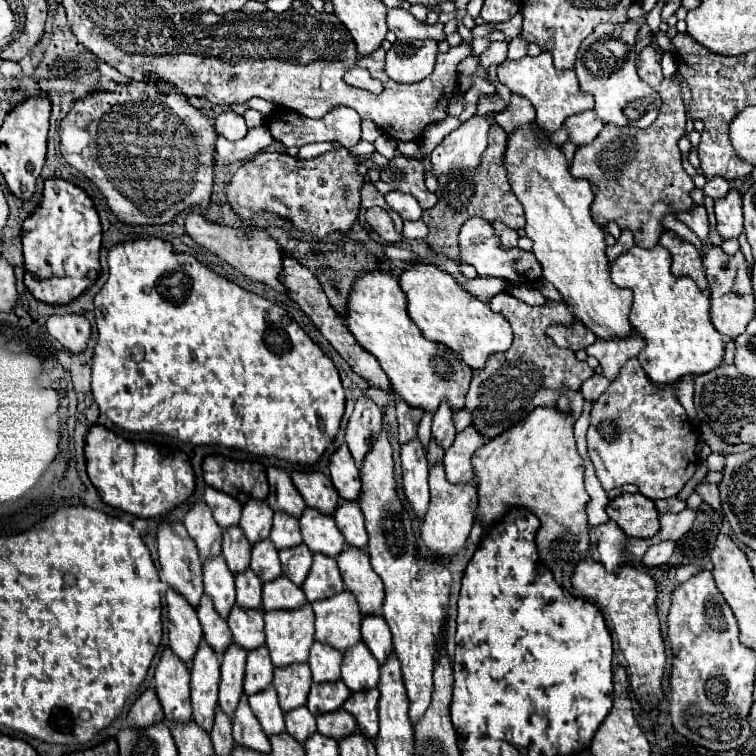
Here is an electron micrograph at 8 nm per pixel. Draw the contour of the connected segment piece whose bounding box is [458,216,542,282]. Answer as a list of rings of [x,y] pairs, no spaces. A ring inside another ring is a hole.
[[[474,216],[462,224],[460,236],[458,236],[458,246],[460,246],[460,262],[474,266],[478,270],[480,278],[484,278],[484,276],[486,278],[502,278],[508,282],[516,282],[520,276],[528,278],[530,282],[536,282],[542,278],[542,268],[534,260],[534,254],[520,250],[518,246],[504,248],[500,244],[500,238],[496,236],[496,230],[492,228],[492,224],[486,222],[484,218]]]

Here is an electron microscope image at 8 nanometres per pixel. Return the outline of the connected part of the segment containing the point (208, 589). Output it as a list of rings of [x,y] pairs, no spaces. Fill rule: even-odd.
[[[208,556],[202,564],[204,570],[204,592],[214,600],[214,608],[222,618],[230,614],[236,602],[234,574],[228,570],[224,556]]]

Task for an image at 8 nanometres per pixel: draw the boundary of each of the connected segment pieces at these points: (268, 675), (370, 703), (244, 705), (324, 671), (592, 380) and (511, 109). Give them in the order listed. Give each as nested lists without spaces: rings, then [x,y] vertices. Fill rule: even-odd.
[[[262,646],[262,648],[250,650],[248,658],[246,658],[244,692],[250,696],[250,694],[264,690],[272,682],[272,676],[274,676],[274,666],[270,662],[268,648]]]
[[[376,688],[366,692],[352,692],[342,706],[356,718],[360,732],[370,740],[378,734],[378,698],[380,692]]]
[[[242,694],[242,698],[240,698],[232,722],[234,722],[232,736],[234,736],[236,744],[240,744],[244,748],[252,748],[252,750],[262,752],[262,754],[270,754],[268,736],[262,732],[258,718],[252,714],[246,694]]]
[[[314,642],[310,648],[308,664],[312,668],[312,680],[314,682],[332,682],[340,680],[340,664],[342,664],[342,652],[326,646],[322,642]]]
[[[594,374],[594,376],[590,376],[590,378],[582,384],[580,392],[582,392],[582,396],[584,396],[586,400],[596,400],[608,386],[610,386],[610,380],[608,380],[606,376]]]
[[[512,94],[506,110],[502,110],[500,116],[496,118],[496,124],[500,124],[506,132],[514,132],[518,126],[526,122],[534,122],[534,118],[536,118],[536,112],[532,104],[526,98]]]

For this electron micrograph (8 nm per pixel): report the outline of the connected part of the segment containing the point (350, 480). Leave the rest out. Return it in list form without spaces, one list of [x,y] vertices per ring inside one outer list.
[[[342,444],[330,456],[330,480],[344,500],[350,500],[350,502],[358,500],[360,472],[358,472],[354,458],[350,456],[350,450],[346,448],[346,444]]]

